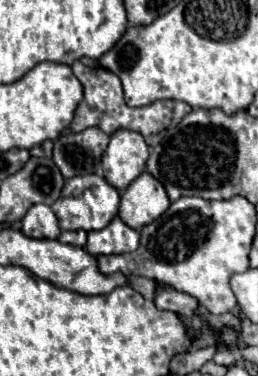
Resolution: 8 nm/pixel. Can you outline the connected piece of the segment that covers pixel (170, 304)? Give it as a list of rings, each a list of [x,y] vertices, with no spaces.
[[[168,284],[156,286],[154,302],[156,302],[156,306],[160,310],[172,310],[172,312],[176,312],[180,316],[188,316],[188,318],[192,318],[192,312],[198,306],[196,298],[192,298],[192,296],[180,292],[180,290],[176,290],[176,288],[168,286]]]

